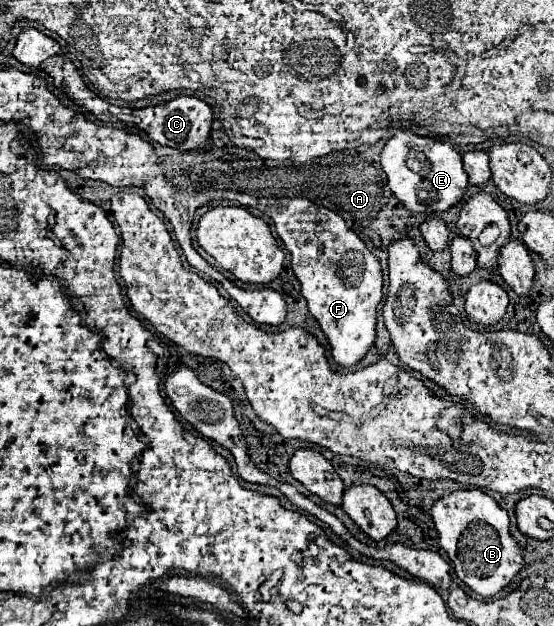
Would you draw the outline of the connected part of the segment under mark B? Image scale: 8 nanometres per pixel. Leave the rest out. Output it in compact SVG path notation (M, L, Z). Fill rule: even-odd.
M479 488L453 490L433 502L431 518L457 578L479 596L493 598L523 568L525 562L519 554L519 546L509 534L509 516L487 492Z

